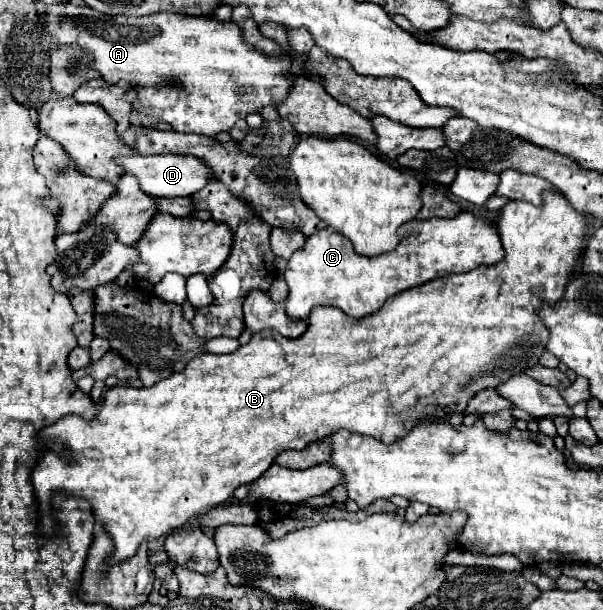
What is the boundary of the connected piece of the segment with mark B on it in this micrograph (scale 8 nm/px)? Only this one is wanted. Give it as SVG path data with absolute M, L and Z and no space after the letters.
M544 191L540 207L520 205L518 201L508 201L500 209L494 225L498 229L498 235L500 235L500 241L502 241L504 253L506 253L504 259L498 261L498 265L478 267L474 271L460 273L460 275L446 275L446 277L440 277L440 279L432 279L432 281L428 281L420 287L400 291L398 295L390 297L380 311L376 311L368 317L362 317L362 319L352 319L342 309L336 309L336 307L314 307L310 317L308 317L308 331L304 335L300 335L298 339L286 339L276 331L260 331L260 333L252 335L248 345L238 347L234 353L228 353L228 355L206 353L206 355L194 357L188 363L186 369L182 369L180 373L172 373L168 379L162 379L154 387L136 389L136 387L130 387L130 385L116 385L116 387L108 389L104 393L104 401L100 403L100 409L98 409L98 413L94 415L92 421L86 421L78 415L66 415L66 417L58 419L54 425L42 429L38 441L50 443L50 441L58 439L64 447L62 455L66 455L66 457L62 457L54 449L42 449L40 459L36 461L36 465L32 469L32 485L34 485L34 495L36 495L36 501L38 501L38 517L40 517L38 529L40 529L40 533L44 533L44 537L56 535L58 521L54 519L54 509L52 509L52 497L56 493L86 499L86 501L90 501L92 511L96 513L96 519L102 523L102 527L106 529L106 533L114 541L114 551L108 555L104 565L106 567L116 565L116 563L132 557L142 541L150 541L150 539L158 539L162 535L168 535L170 531L174 531L174 529L182 527L184 523L192 521L198 513L206 513L206 511L210 511L218 505L224 505L228 499L232 499L236 487L250 485L252 481L256 481L272 465L272 461L278 457L278 453L282 453L286 449L304 449L308 443L324 439L338 429L346 429L346 431L360 433L360 435L370 435L378 441L390 443L390 441L396 441L398 437L402 437L418 419L422 419L422 417L442 417L446 411L460 411L462 413L466 409L470 397L474 397L478 391L496 387L498 383L506 381L508 377L518 375L520 371L538 365L538 357L542 355L544 345L548 341L548 329L542 323L542 319L538 317L538 309L540 309L540 303L542 302L554 305L562 299L564 289L570 281L570 275L576 267L576 261L582 255L586 215L572 209L572 203L562 193Z

